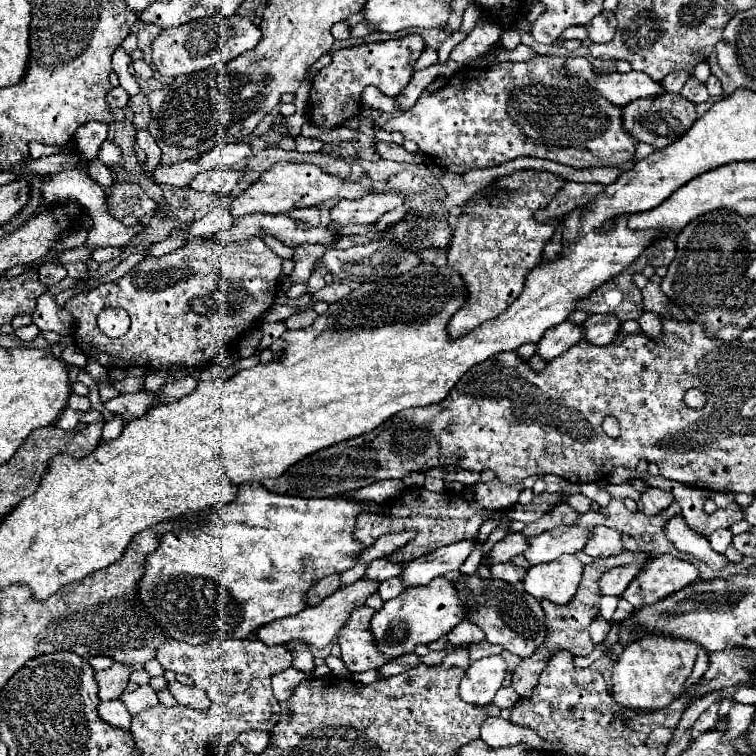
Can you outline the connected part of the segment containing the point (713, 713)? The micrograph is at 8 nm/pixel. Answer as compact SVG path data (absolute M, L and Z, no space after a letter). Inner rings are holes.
M713 703L707 711L703 711L699 715L699 719L693 723L691 727L691 741L695 741L699 735L707 733L707 731L713 731L717 729L717 723L719 723L719 717L717 717L717 709L719 709L719 703Z

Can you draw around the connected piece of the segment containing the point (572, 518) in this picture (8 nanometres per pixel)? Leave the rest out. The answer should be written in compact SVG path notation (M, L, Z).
M561 503L561 505L557 505L551 513L543 515L537 523L527 525L527 527L523 529L523 535L525 535L525 537L533 537L533 535L539 535L539 533L543 533L543 531L547 531L547 529L553 529L553 527L557 527L557 525L573 525L579 517L581 517L581 515L579 515L573 507L569 507L567 503Z

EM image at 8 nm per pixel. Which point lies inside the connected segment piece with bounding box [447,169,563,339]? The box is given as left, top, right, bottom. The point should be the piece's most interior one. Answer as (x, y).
(497, 240)

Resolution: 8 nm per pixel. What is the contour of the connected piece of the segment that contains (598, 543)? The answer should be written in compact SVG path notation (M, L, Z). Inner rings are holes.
M593 527L593 539L585 545L585 553L591 557L611 557L625 551L621 543L621 535L609 527Z

